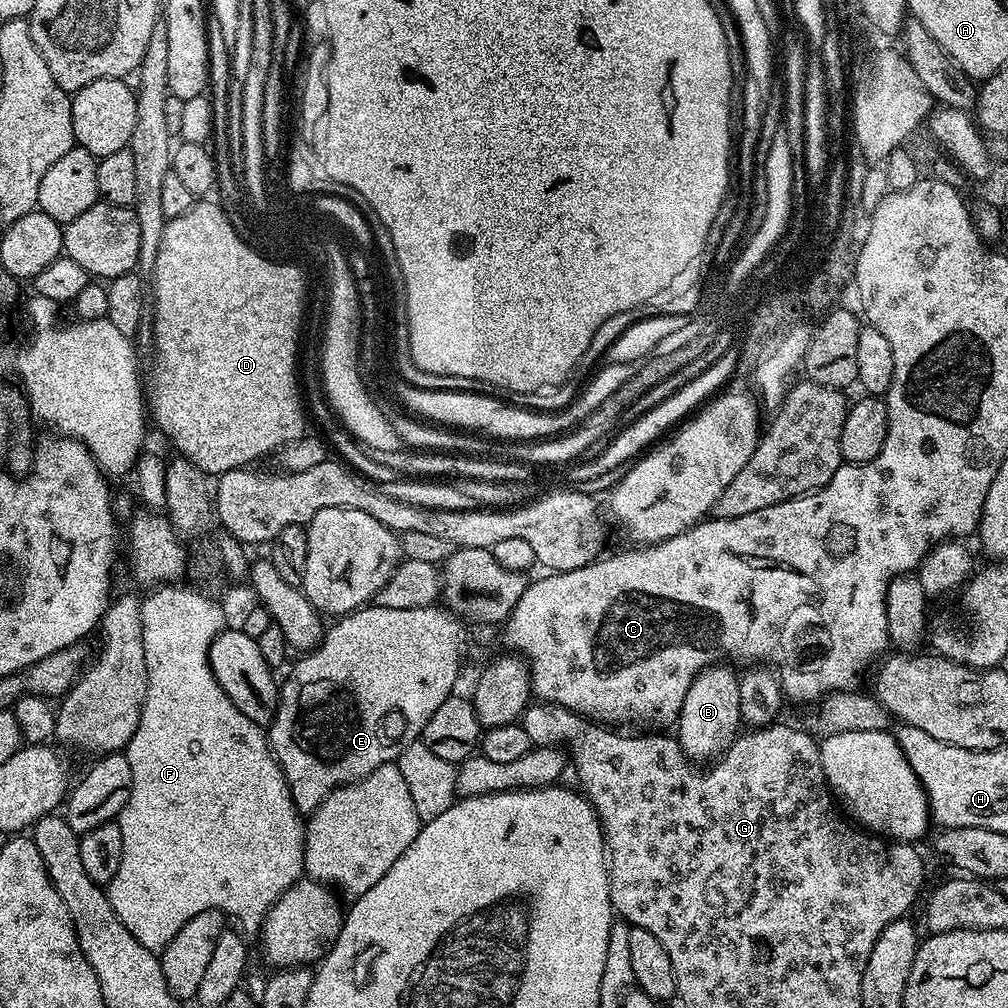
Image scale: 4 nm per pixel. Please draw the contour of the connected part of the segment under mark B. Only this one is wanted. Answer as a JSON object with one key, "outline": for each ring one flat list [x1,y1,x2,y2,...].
{"outline":[[713,666,699,672,686,690,686,698,682,702,680,719,678,721,678,739,680,749,688,755,689,760,712,762,723,756,724,751,731,746,742,728,738,694,740,693,740,676,732,673,731,667]]}

